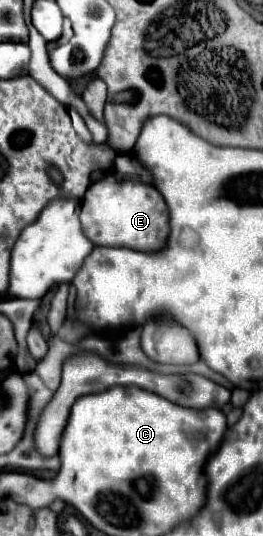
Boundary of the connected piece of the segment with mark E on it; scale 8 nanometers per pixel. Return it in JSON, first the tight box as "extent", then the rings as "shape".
{"extent":[81,171,169,251],"shape":[[[107,171],[99,181],[91,183],[83,197],[81,225],[93,245],[159,251],[167,241],[169,215],[161,193],[153,185],[145,185],[129,177],[119,177],[115,171]]]}

